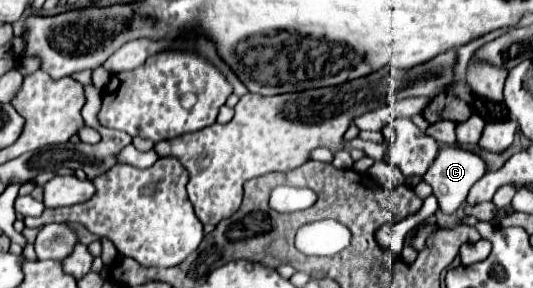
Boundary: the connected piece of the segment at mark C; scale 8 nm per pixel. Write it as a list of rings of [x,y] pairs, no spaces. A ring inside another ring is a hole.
[[[443,145],[439,149],[439,155],[437,159],[433,161],[433,165],[427,169],[427,173],[421,177],[425,183],[429,183],[433,187],[433,195],[437,197],[439,201],[439,209],[445,213],[445,215],[453,215],[457,213],[461,207],[465,207],[467,203],[467,195],[469,195],[469,189],[485,175],[485,161],[471,153],[471,151],[465,151],[457,145]]]

